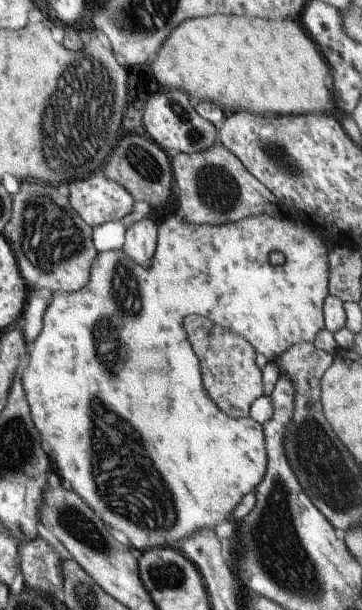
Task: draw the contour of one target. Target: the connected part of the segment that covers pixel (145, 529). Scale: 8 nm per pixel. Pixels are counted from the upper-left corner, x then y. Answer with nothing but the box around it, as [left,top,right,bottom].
[21,213,330,585]

